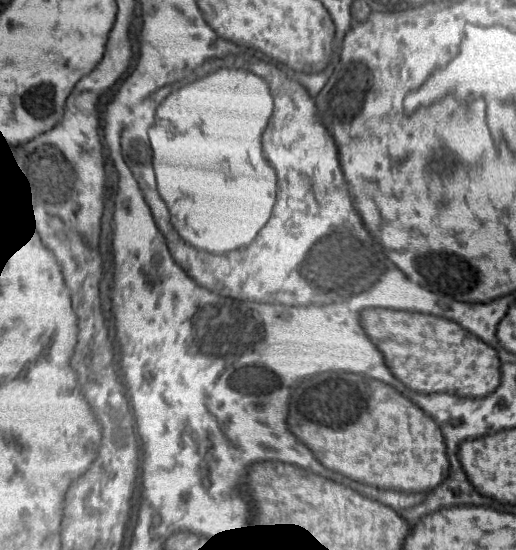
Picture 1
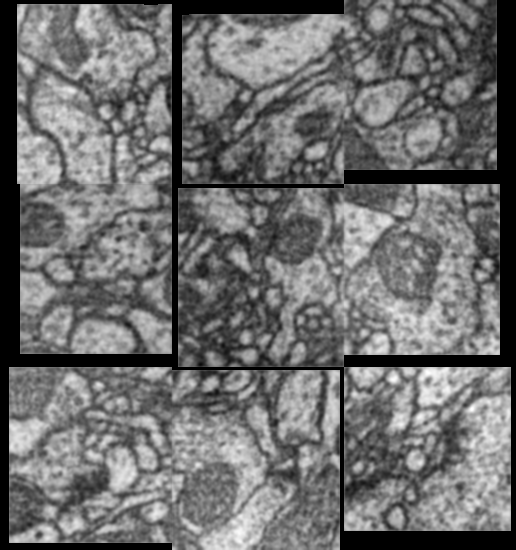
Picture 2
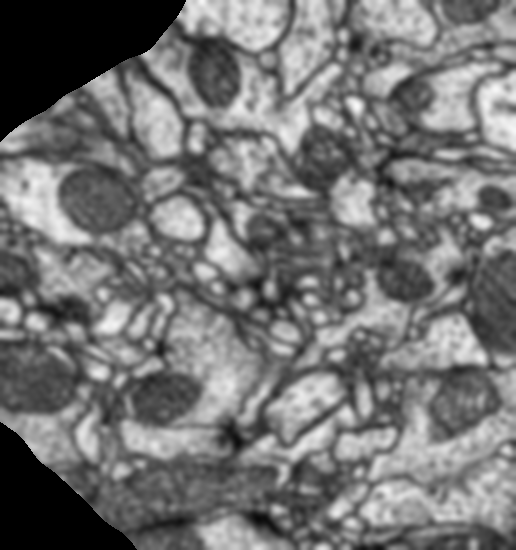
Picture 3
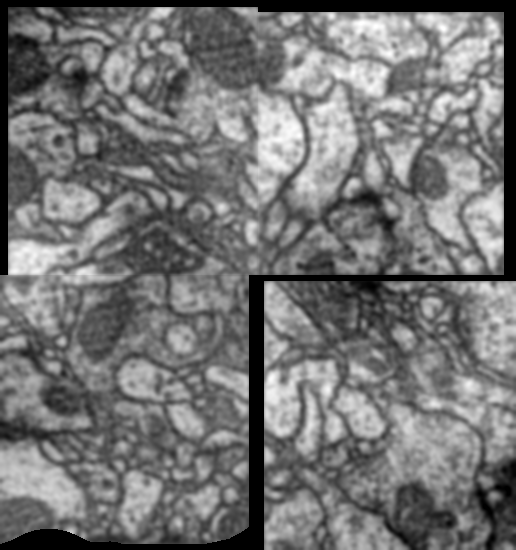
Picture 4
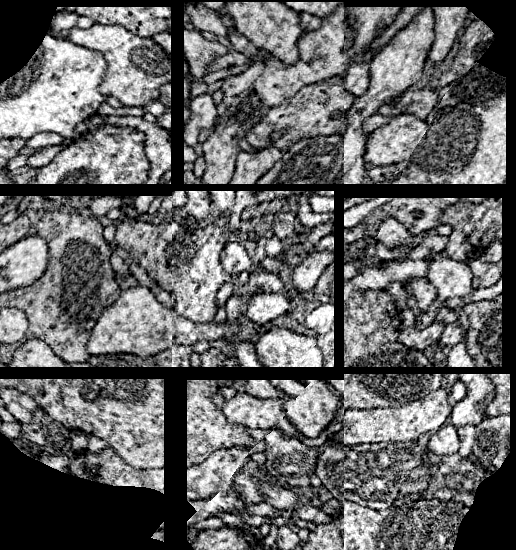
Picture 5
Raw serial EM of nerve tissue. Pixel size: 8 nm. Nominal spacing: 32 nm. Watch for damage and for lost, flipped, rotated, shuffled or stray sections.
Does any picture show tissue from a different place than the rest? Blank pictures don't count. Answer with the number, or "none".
1

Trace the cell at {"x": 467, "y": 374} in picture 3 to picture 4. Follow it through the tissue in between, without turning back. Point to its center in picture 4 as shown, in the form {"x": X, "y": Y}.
{"x": 425, "y": 481}

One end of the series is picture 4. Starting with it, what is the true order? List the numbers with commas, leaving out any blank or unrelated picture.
4, 5, 2, 3

